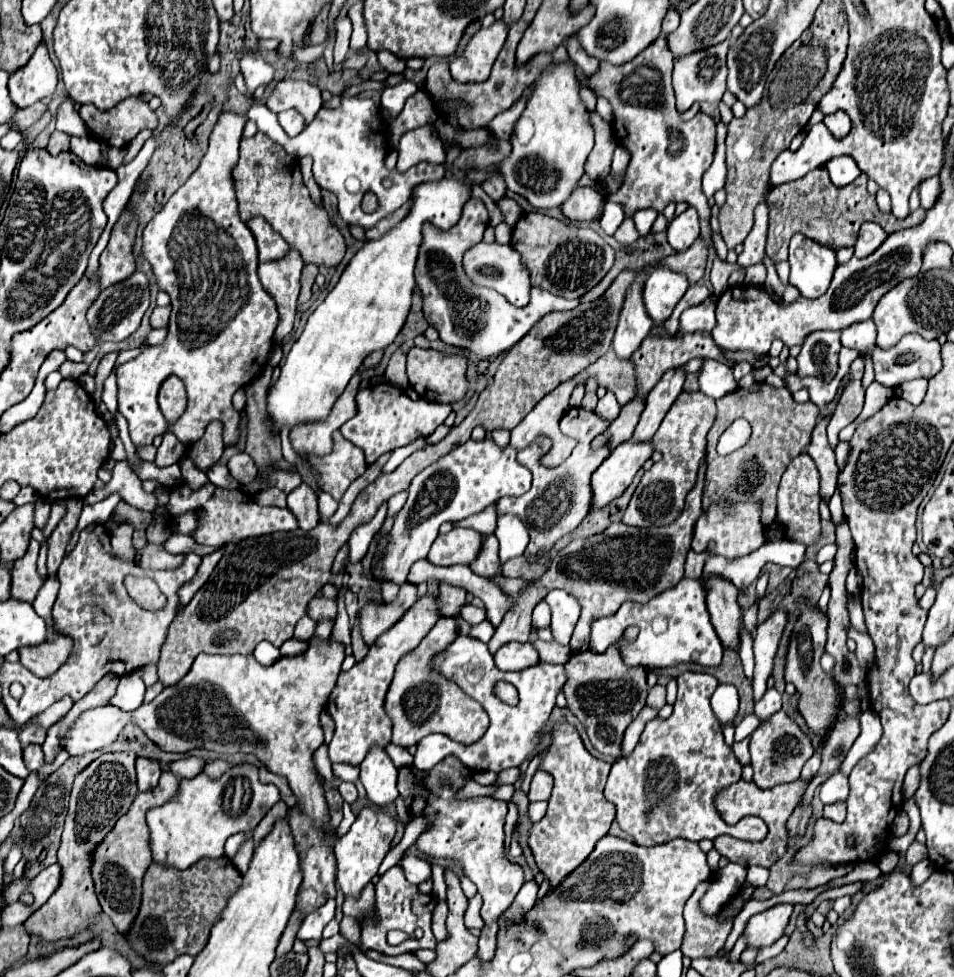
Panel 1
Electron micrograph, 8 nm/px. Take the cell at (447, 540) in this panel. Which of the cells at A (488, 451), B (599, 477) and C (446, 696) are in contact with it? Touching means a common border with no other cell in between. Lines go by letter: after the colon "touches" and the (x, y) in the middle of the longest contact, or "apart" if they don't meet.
A: touches (431, 546)
B: apart
C: apart

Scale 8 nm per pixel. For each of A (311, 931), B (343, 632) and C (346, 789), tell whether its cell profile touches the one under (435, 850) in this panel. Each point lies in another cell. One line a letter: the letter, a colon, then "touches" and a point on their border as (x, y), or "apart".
A: apart
B: apart
C: apart

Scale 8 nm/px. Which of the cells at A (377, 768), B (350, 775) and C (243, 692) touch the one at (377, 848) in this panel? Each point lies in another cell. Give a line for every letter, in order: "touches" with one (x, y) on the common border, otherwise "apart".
A: touches (376, 807)
B: apart
C: touches (337, 864)

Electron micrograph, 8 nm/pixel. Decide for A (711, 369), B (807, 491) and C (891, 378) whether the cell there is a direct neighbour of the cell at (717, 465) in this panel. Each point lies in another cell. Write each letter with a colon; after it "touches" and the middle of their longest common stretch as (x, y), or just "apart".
A: touches (727, 393)
B: touches (780, 481)
C: apart

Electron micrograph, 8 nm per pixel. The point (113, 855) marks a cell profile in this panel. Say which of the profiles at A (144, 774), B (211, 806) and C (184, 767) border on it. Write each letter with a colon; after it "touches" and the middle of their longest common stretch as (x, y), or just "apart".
A: touches (155, 786)
B: touches (147, 823)
C: touches (173, 773)

